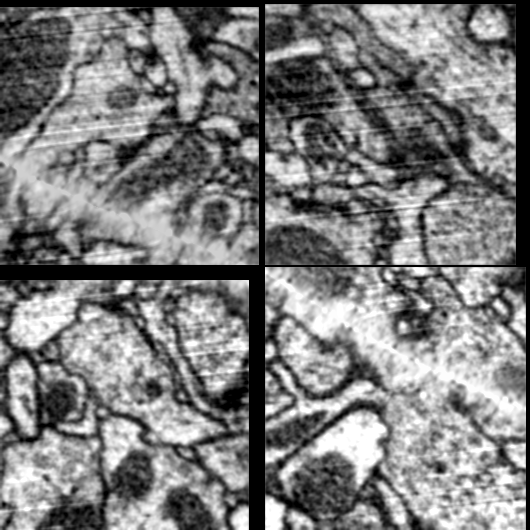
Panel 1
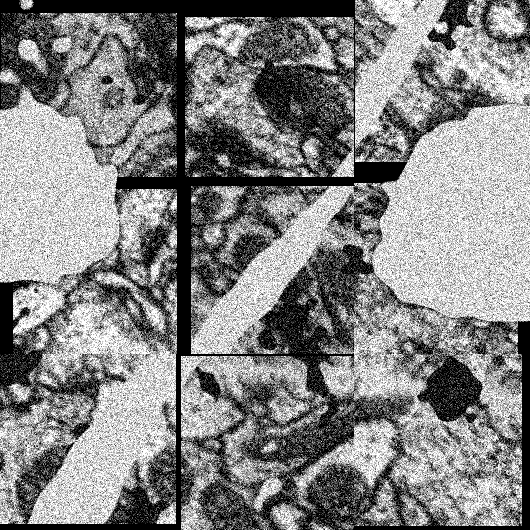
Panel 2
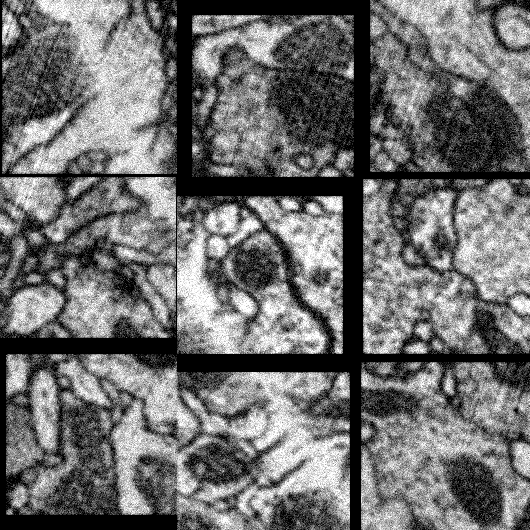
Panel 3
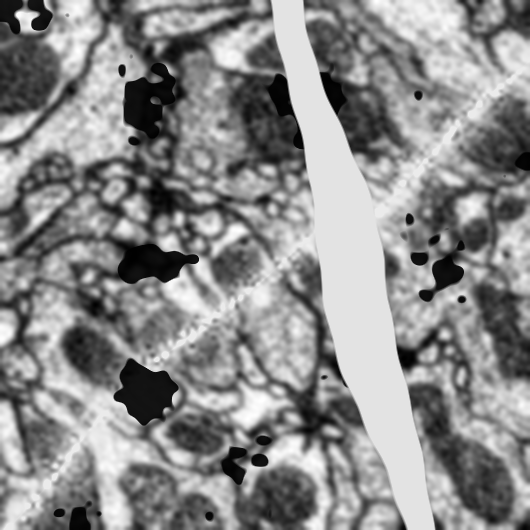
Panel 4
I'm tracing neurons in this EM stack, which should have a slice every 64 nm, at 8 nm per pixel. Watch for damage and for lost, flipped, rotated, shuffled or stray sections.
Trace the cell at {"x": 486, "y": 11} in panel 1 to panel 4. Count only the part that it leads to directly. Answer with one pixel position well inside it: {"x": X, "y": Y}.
{"x": 513, "y": 53}

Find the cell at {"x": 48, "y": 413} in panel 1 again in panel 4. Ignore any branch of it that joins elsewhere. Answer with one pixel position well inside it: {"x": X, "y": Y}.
{"x": 47, "y": 404}

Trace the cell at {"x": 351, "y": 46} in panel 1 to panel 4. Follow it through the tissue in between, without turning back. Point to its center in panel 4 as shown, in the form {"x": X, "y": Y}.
{"x": 367, "y": 45}

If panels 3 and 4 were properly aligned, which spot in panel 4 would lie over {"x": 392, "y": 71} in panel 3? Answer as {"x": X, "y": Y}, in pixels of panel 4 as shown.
{"x": 392, "y": 88}

